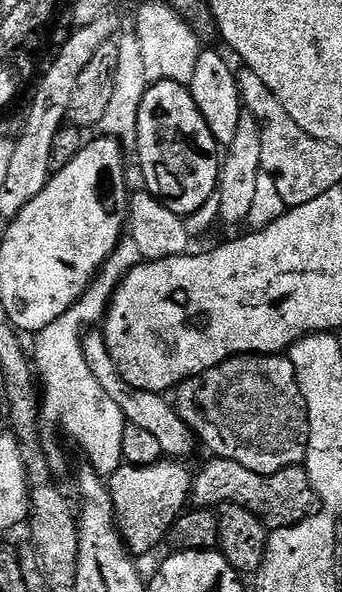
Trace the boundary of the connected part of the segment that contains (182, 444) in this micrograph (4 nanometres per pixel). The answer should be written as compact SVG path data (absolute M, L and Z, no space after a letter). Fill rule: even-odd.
M88 330L83 333L80 345L82 346L82 358L86 358L86 366L90 366L90 374L94 374L98 386L102 386L102 390L106 390L106 394L110 394L114 406L118 406L118 410L122 410L128 424L139 426L141 430L148 431L157 440L158 446L162 446L165 457L188 458L184 456L191 454L194 437L192 431L186 426L186 422L182 422L182 418L177 414L175 407L169 401L167 404L164 401L167 399L159 392L138 390L127 384L110 358L110 350L104 344L103 335L99 331L92 331L96 330Z

